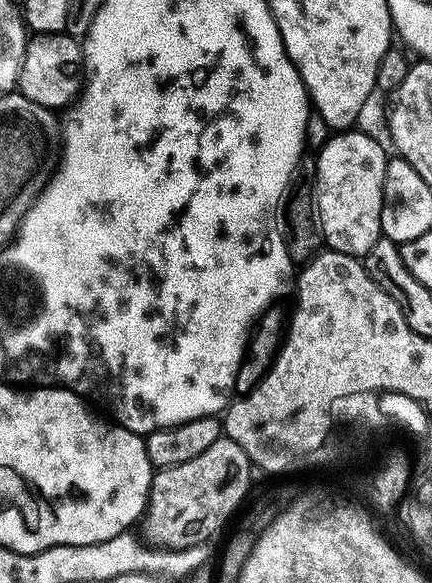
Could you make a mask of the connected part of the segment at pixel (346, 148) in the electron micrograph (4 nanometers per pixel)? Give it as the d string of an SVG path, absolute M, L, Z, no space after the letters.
M337 132L317 154L317 220L324 245L341 254L364 256L383 235L381 209L387 153L373 138L354 132Z

